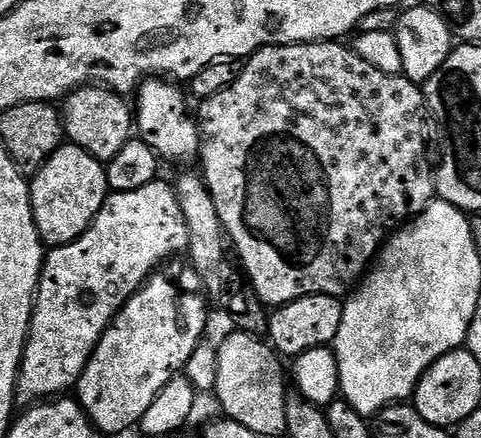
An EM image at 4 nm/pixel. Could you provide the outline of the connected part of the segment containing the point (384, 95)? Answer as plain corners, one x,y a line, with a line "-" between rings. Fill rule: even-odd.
343,42
276,44
258,48
254,54
246,57
245,63
239,69
239,77
228,88
213,94
198,107
198,159
203,160
201,175
207,182
209,194
213,194
213,206
217,206
217,214
223,223
223,231
230,247
237,260
239,255
238,263
246,279
248,276
255,287
252,288
254,295
268,306
288,304
297,298
317,294
346,297
356,281
368,271
369,265
379,255
389,237
422,214
431,201
436,199
433,164
427,161
429,109
424,89
407,76
385,74
377,70
377,66
369,66
365,58
358,56
348,45
346,48

